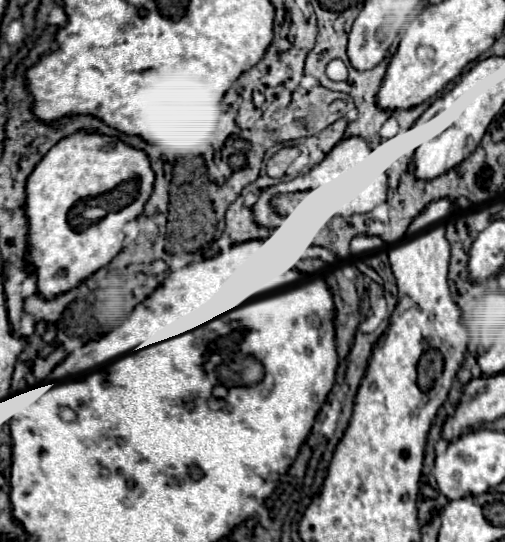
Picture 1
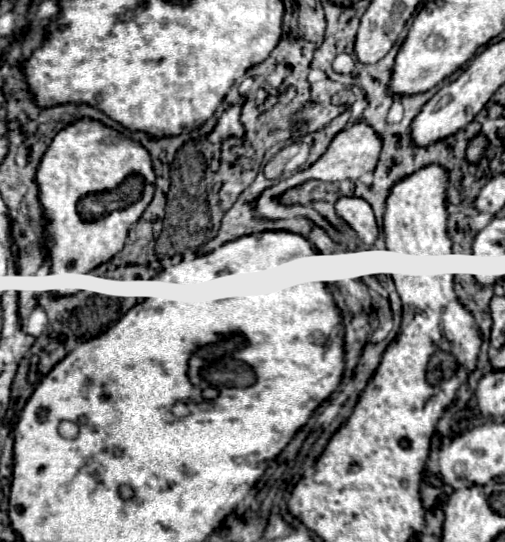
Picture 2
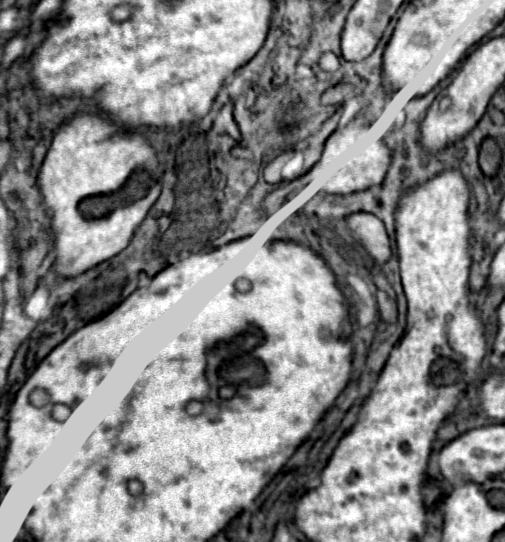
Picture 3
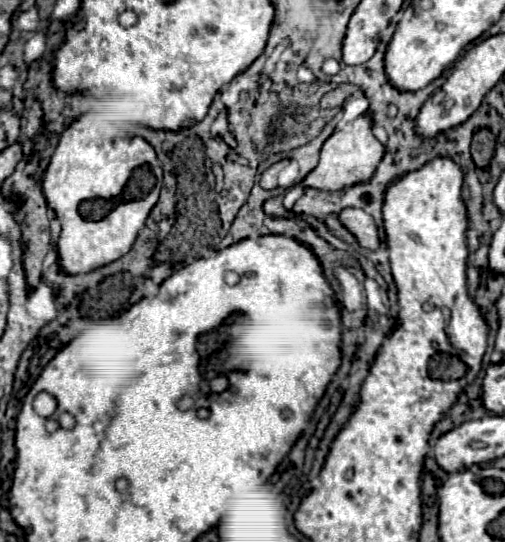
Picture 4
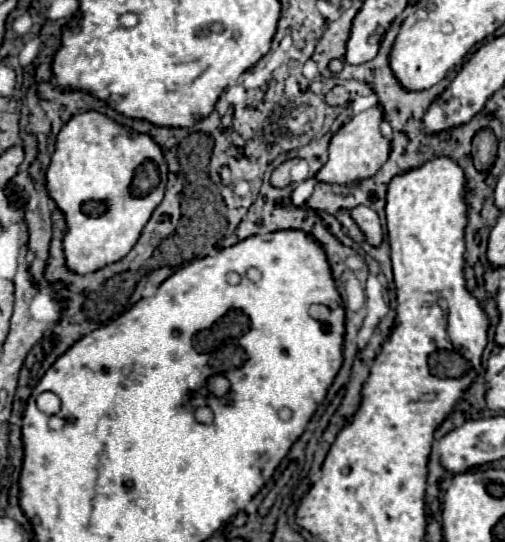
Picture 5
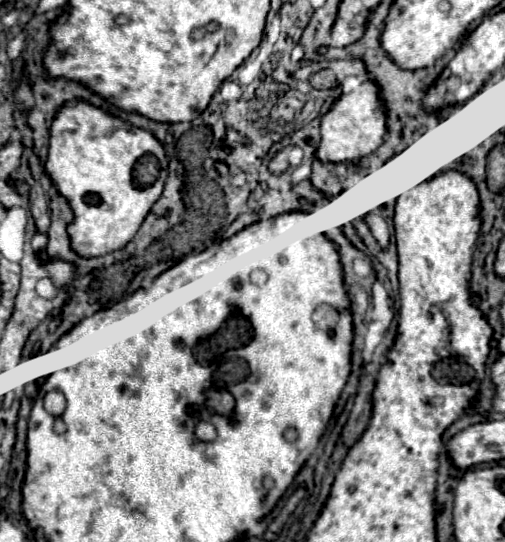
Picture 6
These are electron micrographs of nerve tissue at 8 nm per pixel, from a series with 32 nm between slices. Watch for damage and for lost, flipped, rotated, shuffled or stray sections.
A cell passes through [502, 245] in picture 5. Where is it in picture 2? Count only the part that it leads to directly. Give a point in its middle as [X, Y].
[491, 245]

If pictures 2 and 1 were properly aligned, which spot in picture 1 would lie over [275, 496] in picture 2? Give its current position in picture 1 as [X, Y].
[288, 518]

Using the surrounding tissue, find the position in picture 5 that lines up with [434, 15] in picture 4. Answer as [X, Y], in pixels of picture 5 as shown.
[439, 17]

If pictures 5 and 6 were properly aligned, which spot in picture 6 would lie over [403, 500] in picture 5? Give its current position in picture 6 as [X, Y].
[410, 506]

